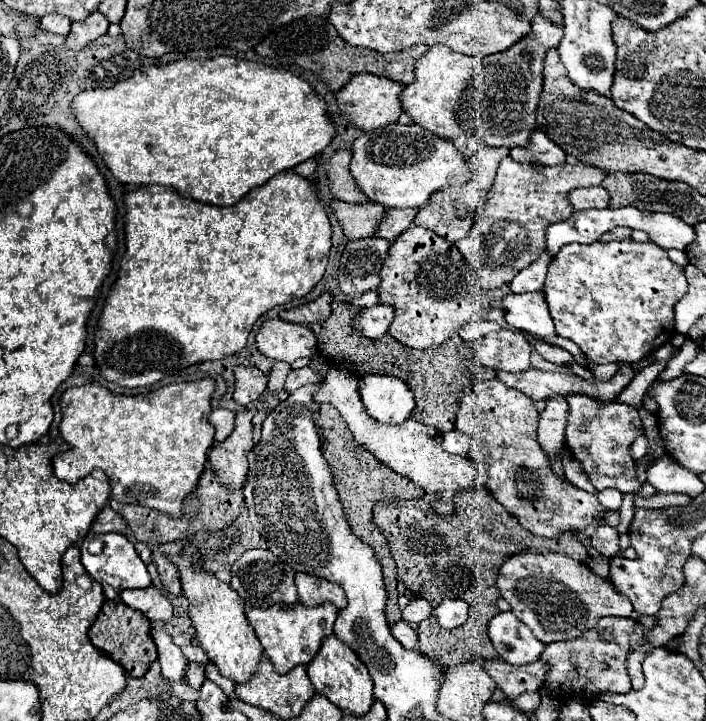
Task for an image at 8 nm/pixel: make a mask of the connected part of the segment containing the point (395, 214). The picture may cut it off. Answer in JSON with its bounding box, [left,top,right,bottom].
[378,210,416,242]

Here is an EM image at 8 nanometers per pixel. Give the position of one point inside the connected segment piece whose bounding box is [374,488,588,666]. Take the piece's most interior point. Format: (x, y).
(436, 557)

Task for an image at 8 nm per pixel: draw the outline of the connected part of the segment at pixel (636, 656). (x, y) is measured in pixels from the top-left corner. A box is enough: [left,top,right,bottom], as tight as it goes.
[626,642,650,690]

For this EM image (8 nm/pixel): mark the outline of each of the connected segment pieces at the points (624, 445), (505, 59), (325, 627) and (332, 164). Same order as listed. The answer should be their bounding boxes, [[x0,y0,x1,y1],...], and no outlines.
[[566,396,642,494],[402,12,564,158],[246,602,338,674],[326,150,368,204]]

